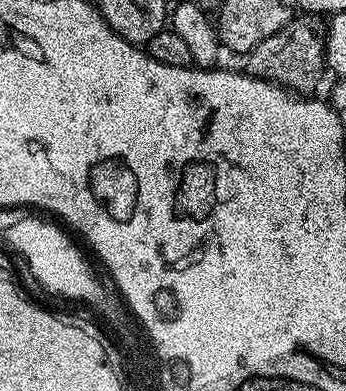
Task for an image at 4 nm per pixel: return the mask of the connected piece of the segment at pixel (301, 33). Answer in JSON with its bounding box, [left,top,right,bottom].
[247,17,325,93]

